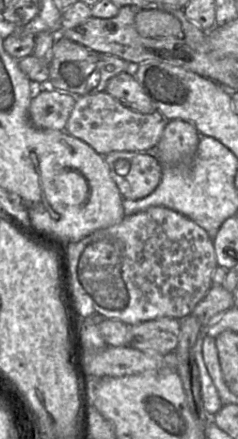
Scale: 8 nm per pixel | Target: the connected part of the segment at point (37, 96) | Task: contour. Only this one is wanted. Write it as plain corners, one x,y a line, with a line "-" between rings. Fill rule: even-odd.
37,88
29,106
31,124
40,129
65,131
76,97
51,89

